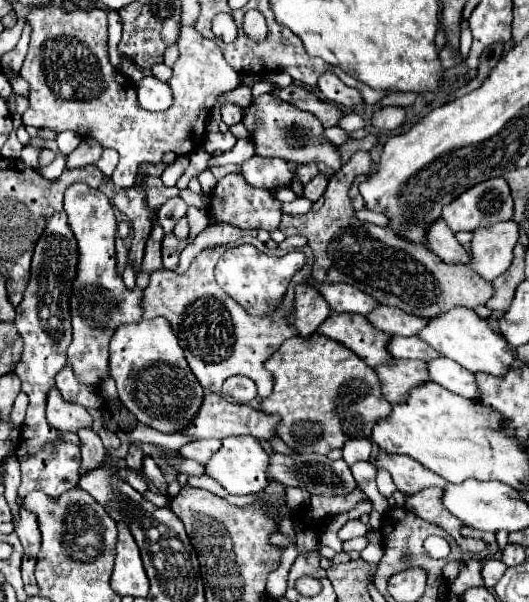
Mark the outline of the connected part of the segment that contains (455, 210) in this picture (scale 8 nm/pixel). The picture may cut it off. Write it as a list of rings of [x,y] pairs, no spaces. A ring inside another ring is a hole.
[[[491,178],[457,196],[441,212],[453,232],[493,226],[513,216],[513,198],[503,178]]]

